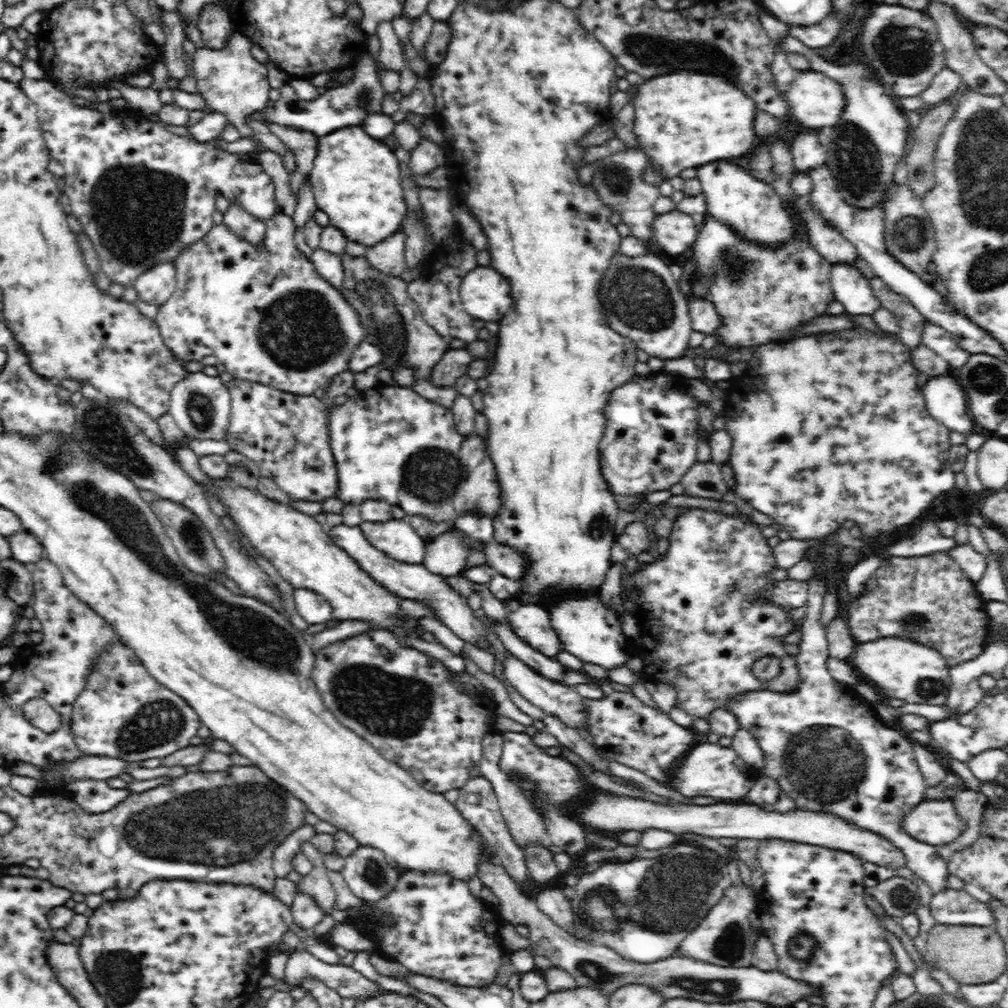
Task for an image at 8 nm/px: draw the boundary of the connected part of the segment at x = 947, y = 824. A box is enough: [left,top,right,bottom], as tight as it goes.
[904,798,966,847]

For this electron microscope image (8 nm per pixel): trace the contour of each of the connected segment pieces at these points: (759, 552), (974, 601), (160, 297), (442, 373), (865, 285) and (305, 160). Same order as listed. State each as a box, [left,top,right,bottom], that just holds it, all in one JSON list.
[[620,508,799,719],[847,551,987,668],[133,263,176,307],[431,348,474,387],[830,264,881,315],[262,120,318,179]]

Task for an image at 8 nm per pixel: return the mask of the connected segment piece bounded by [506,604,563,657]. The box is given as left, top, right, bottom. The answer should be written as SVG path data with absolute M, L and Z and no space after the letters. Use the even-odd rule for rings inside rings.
M526 604L508 615L510 628L536 651L556 657L563 644L550 624L548 612L540 606Z

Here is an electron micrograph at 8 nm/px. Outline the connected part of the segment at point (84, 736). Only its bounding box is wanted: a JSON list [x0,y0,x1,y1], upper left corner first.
[71,642,202,763]

